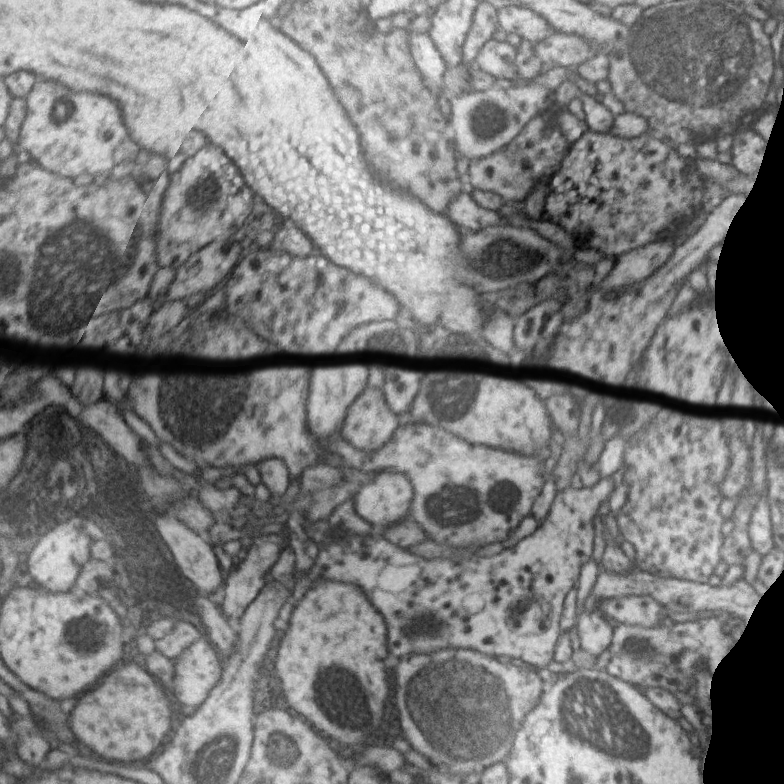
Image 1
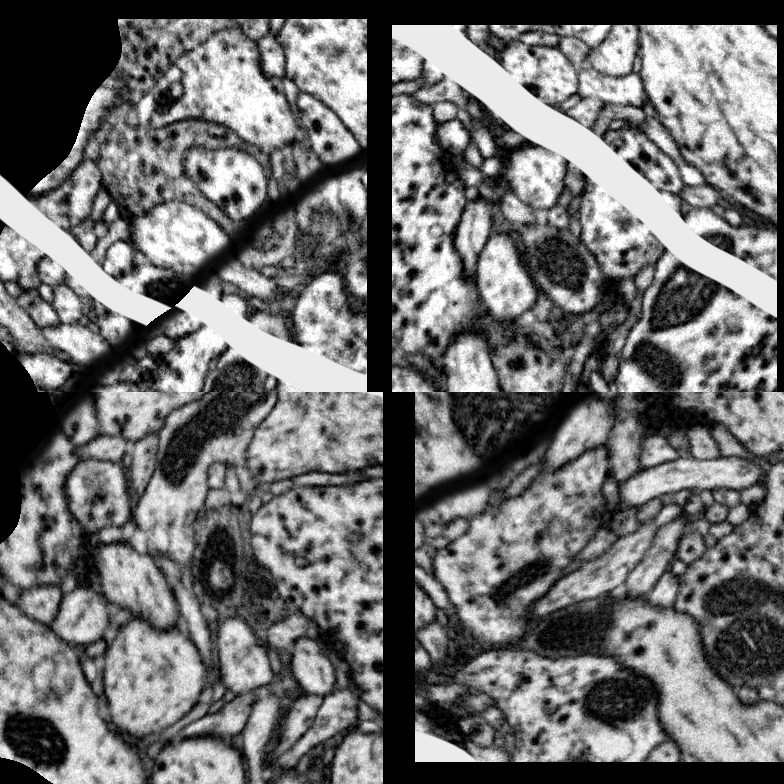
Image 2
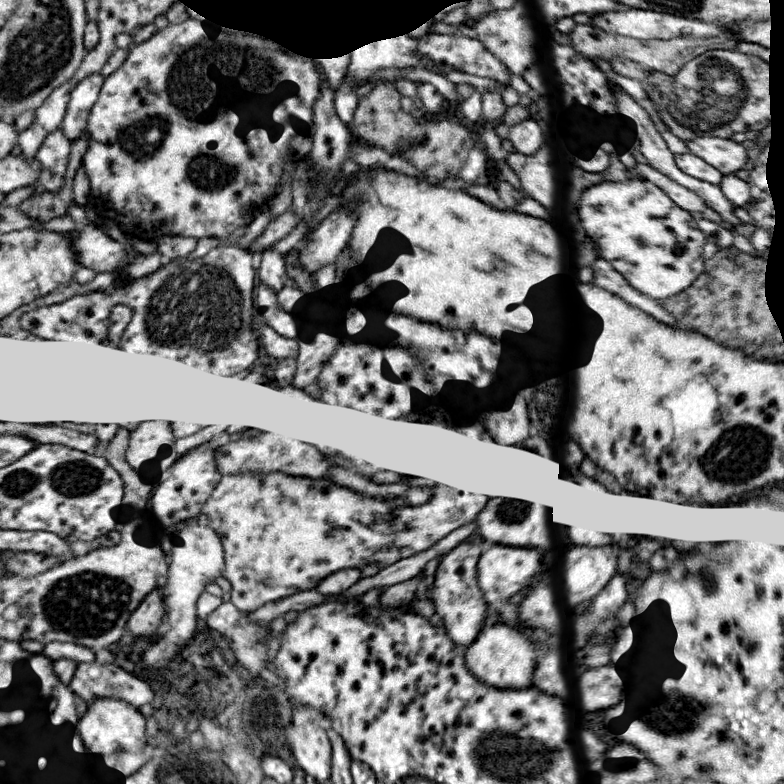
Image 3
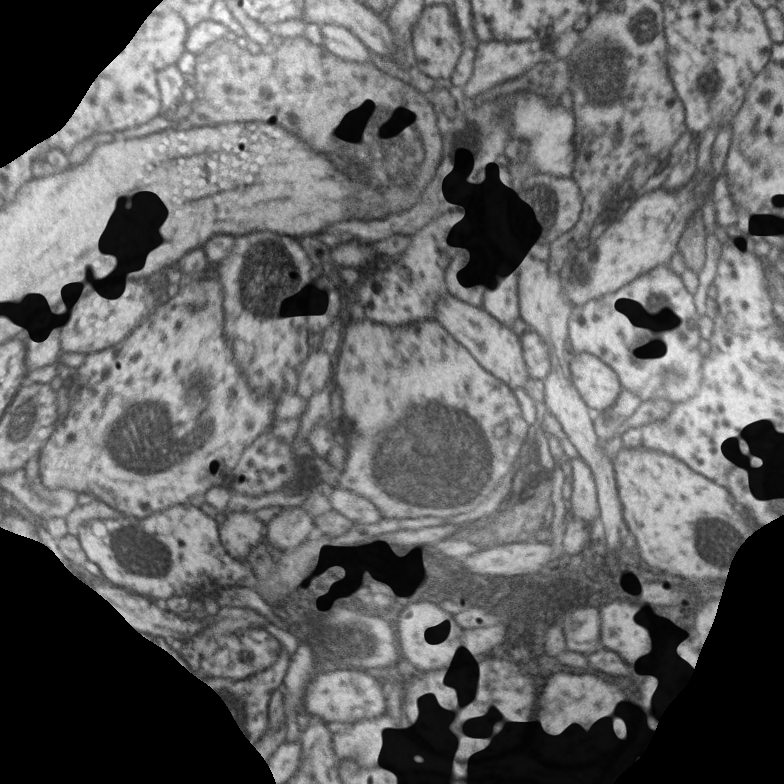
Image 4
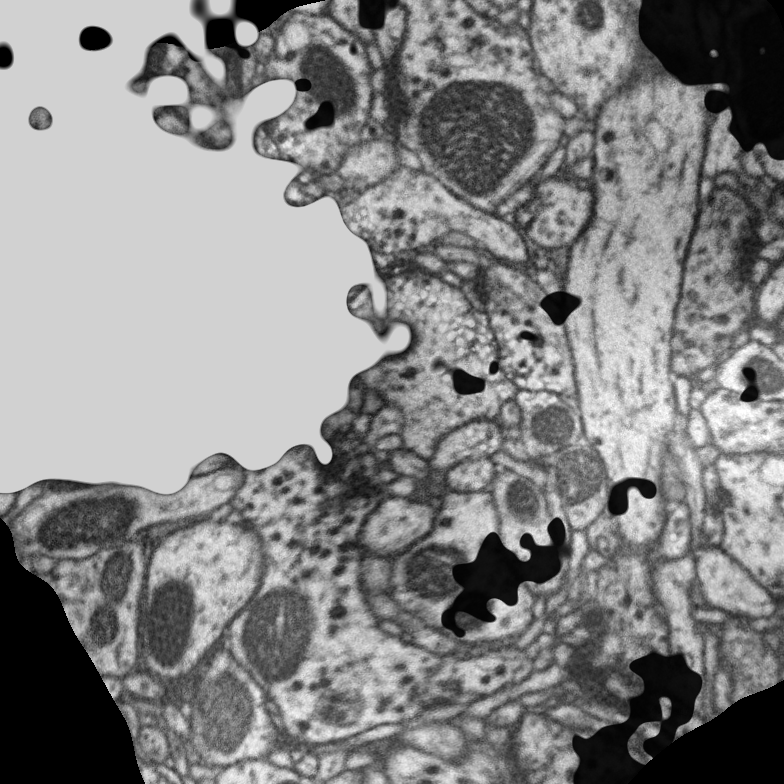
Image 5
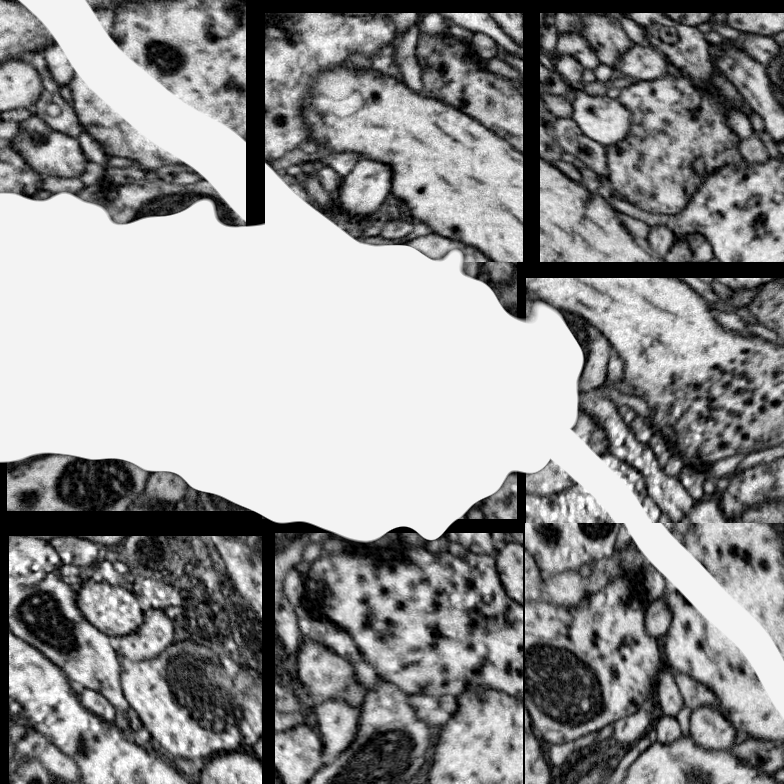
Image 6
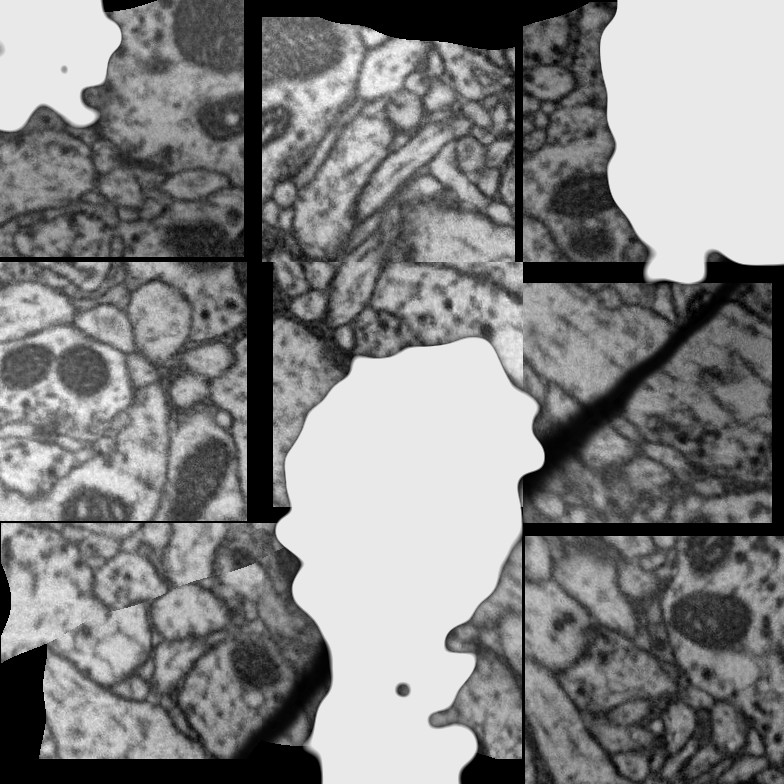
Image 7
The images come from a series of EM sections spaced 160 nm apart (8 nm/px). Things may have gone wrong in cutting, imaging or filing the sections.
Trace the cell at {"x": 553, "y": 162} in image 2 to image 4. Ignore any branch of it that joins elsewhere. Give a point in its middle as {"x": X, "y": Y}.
{"x": 538, "y": 356}

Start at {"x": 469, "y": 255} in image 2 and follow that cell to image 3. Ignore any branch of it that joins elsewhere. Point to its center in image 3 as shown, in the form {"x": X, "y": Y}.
{"x": 454, "y": 592}

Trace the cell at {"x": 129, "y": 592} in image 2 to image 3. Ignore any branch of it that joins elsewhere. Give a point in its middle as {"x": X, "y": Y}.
{"x": 112, "y": 724}

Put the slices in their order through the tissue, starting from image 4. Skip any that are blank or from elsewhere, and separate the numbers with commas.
4, 1, 5, 6, 3, 7, 2

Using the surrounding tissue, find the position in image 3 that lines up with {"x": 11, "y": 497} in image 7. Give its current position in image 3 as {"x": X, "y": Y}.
{"x": 10, "y": 597}

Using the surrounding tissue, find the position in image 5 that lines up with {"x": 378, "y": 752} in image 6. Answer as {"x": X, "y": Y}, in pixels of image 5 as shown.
{"x": 175, "y": 502}

